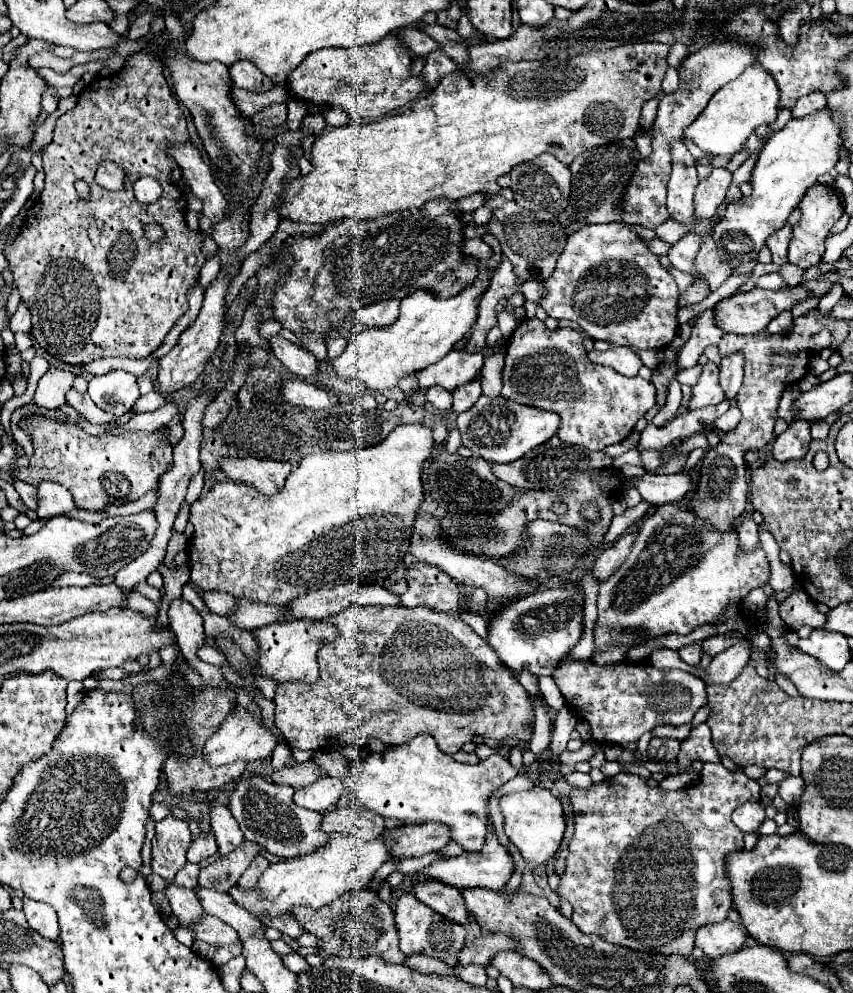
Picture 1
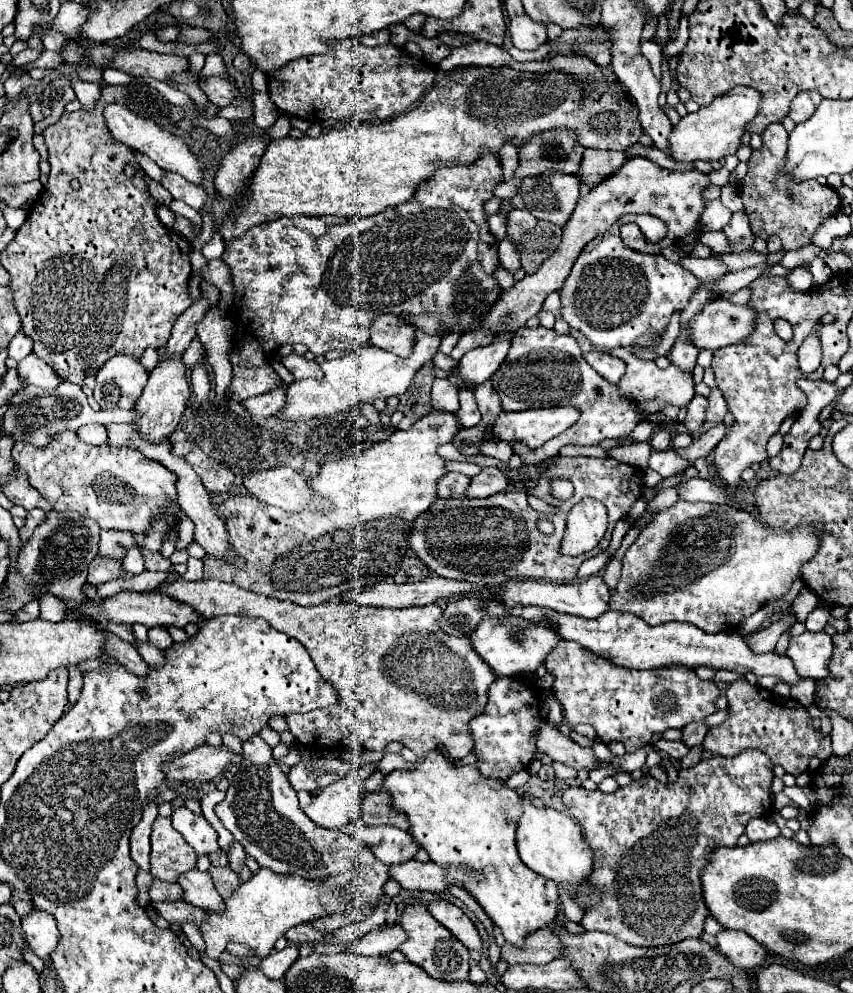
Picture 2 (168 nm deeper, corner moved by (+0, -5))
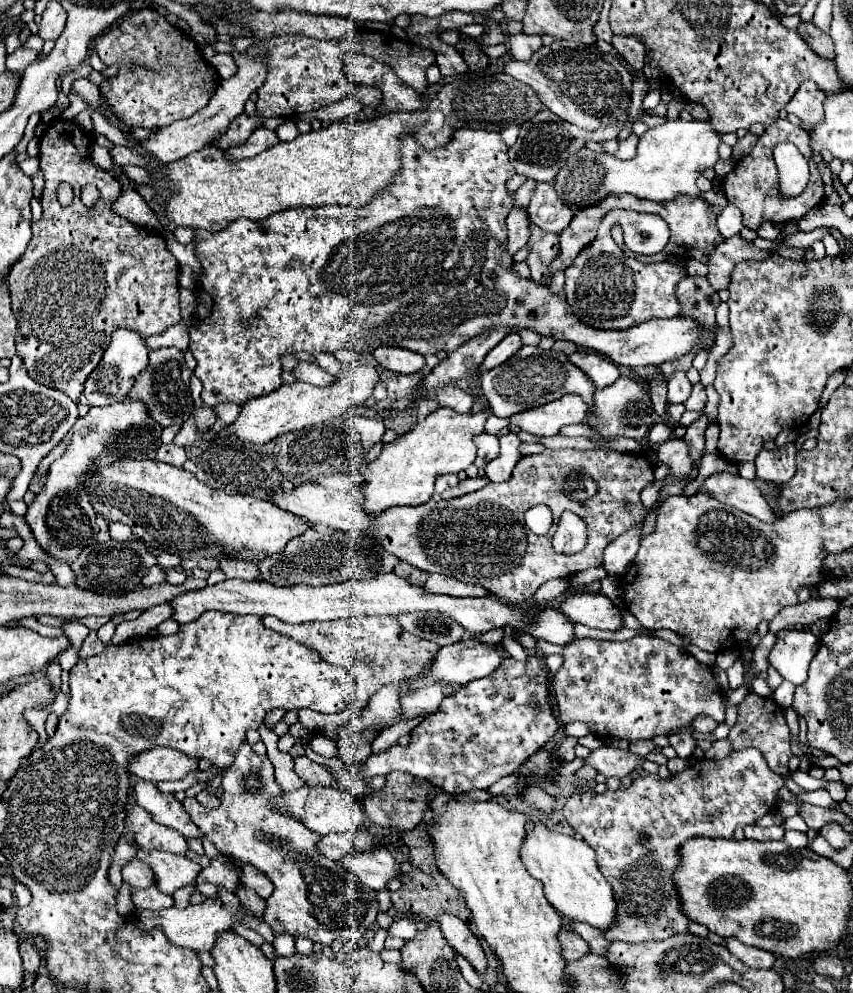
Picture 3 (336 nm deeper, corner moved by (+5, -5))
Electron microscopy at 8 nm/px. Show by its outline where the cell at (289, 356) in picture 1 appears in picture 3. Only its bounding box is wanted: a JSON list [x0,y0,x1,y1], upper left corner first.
[293,361,337,387]

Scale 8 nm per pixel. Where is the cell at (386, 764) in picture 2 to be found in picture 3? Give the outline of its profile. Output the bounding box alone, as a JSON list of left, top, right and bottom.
[363,771,437,831]

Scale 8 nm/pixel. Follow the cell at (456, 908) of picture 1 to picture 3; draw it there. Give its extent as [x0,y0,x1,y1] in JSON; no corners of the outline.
[439,915,487,975]

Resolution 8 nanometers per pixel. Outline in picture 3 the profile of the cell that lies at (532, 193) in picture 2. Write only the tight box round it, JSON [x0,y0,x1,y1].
[529,183,573,233]

